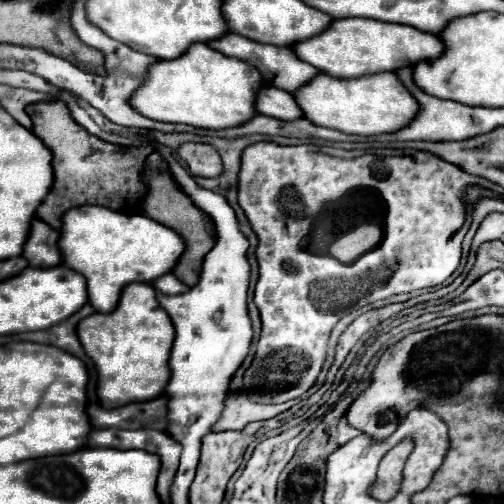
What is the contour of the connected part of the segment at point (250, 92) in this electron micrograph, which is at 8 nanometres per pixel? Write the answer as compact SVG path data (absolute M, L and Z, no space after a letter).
M196 44L188 56L180 60L160 60L148 72L148 84L132 96L132 106L152 120L190 124L194 128L222 130L234 128L252 120L256 110L256 94L262 86L262 76L244 60L236 60L212 50L208 44Z

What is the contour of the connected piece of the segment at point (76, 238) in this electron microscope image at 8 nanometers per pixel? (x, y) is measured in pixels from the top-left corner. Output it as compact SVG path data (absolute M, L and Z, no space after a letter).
M78 206L62 216L64 264L82 272L88 280L88 300L98 312L112 312L122 290L132 282L146 282L172 272L186 250L176 230L142 214L116 212L104 206Z

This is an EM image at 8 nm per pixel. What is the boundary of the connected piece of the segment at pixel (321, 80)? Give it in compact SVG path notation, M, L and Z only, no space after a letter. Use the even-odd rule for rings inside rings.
M382 72L380 76L364 76L364 80L338 80L328 74L320 74L300 96L296 96L300 108L304 108L304 118L318 126L334 128L346 134L374 136L388 134L406 128L420 112L418 100L404 88L394 72Z

